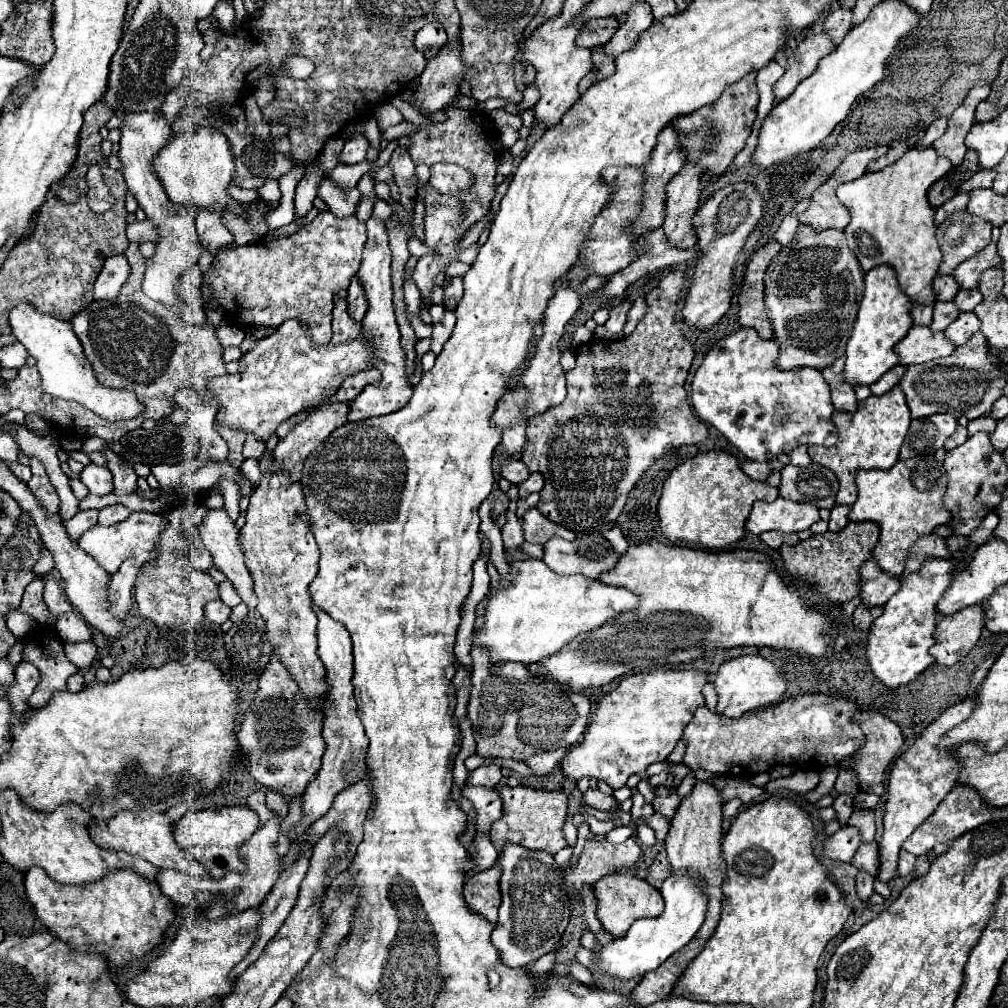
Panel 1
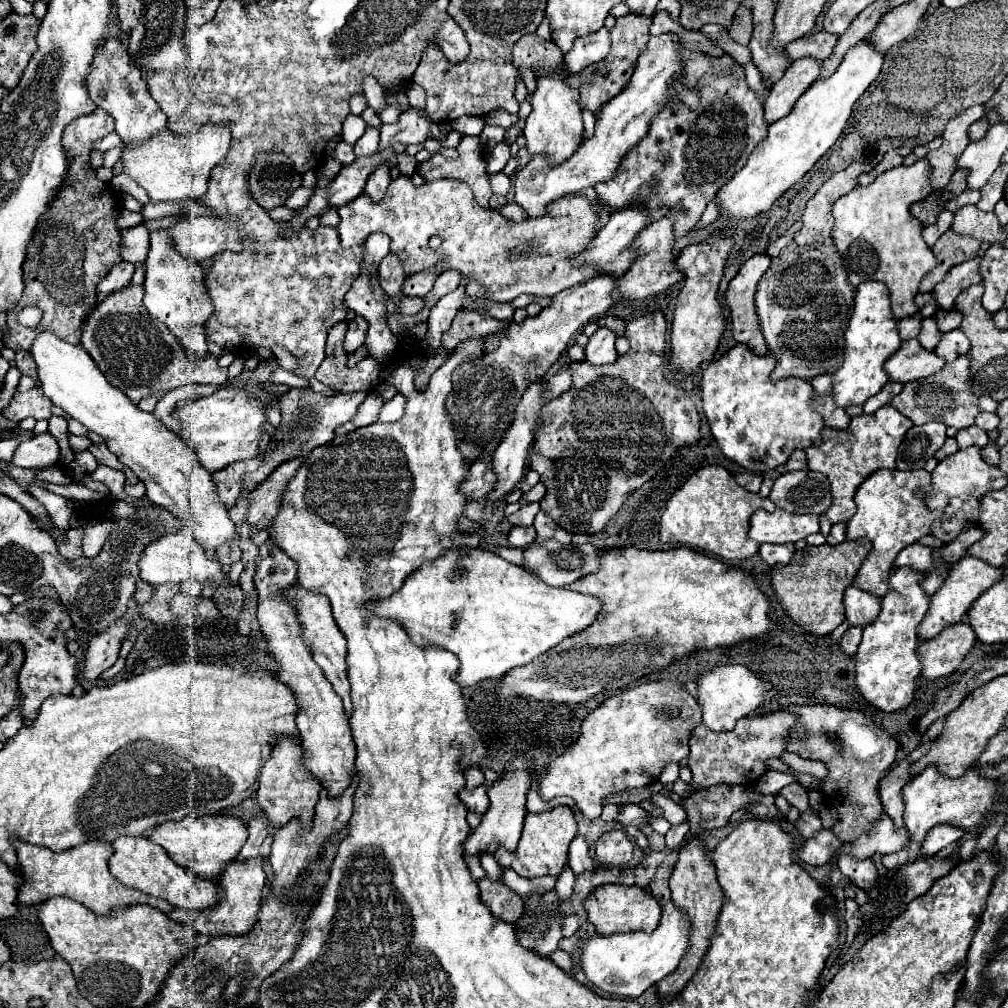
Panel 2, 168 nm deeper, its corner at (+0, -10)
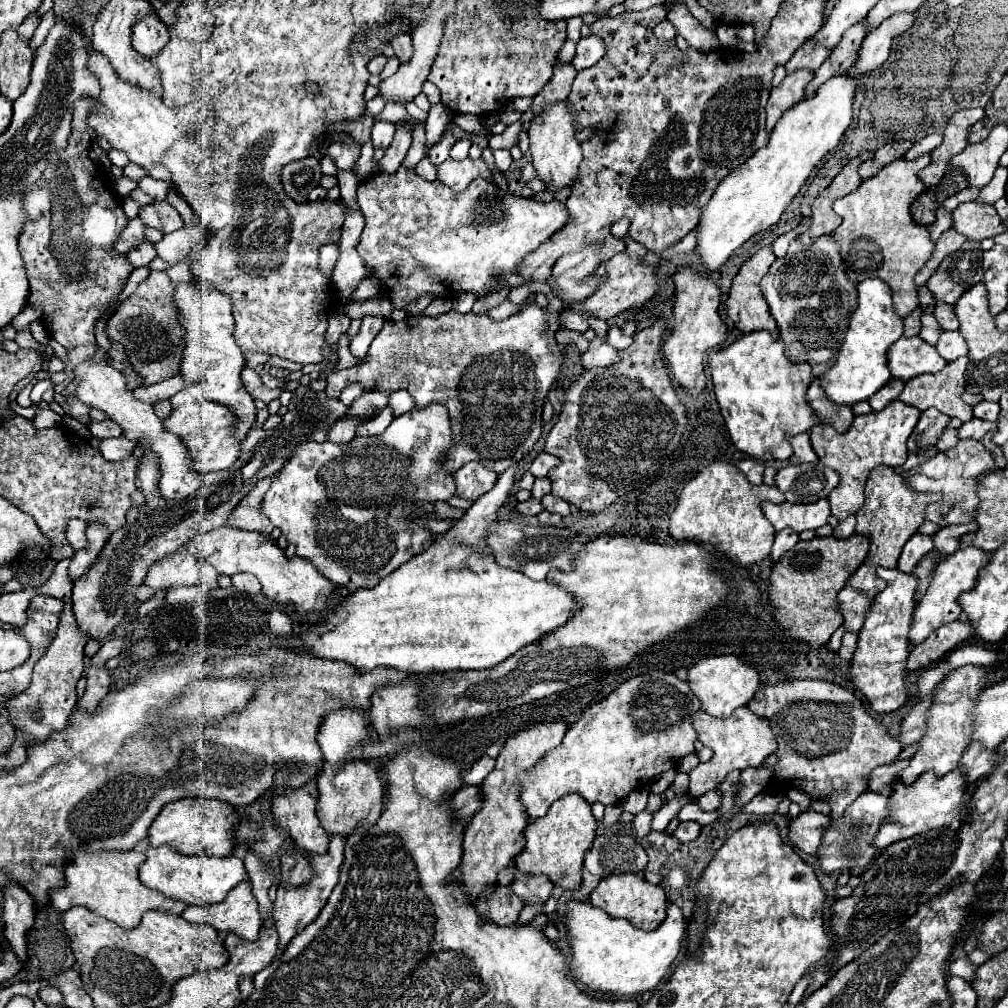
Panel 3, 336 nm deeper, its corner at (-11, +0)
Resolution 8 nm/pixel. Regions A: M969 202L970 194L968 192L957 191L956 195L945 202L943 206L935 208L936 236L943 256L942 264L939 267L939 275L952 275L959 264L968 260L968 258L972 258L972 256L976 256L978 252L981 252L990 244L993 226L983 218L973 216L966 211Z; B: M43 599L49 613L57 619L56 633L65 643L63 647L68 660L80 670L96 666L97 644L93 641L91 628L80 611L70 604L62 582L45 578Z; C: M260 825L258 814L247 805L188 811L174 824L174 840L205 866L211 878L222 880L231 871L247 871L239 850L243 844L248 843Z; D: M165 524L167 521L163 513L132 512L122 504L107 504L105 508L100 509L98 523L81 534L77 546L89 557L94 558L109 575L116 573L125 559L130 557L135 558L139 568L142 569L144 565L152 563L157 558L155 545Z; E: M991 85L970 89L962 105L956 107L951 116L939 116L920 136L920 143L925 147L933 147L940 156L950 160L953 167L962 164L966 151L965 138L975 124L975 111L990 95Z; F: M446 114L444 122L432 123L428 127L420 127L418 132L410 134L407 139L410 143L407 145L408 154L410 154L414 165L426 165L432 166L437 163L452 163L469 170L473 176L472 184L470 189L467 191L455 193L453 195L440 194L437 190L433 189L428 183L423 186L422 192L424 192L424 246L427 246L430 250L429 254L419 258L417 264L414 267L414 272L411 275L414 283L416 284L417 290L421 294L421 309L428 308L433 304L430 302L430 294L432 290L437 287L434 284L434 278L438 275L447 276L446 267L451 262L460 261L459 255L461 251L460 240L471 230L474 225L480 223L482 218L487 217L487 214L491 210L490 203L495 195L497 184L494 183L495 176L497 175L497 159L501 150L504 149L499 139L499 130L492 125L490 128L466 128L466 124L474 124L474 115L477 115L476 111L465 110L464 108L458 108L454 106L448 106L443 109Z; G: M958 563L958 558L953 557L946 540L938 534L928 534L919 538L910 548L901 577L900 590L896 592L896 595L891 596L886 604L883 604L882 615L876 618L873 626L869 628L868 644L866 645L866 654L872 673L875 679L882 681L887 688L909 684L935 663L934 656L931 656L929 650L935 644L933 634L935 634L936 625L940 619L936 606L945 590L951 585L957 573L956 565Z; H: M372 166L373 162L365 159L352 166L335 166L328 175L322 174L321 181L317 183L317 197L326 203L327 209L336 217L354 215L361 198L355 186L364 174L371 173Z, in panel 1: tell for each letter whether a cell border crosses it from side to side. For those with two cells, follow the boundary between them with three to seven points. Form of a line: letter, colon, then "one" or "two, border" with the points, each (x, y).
A: two, border (965, 210), (950, 213), (937, 225)
B: two, border (92, 641), (78, 642), (65, 643)
C: one
D: two, border (132, 513), (115, 523), (98, 523)
E: two, border (947, 117), (943, 133), (931, 144), (932, 146)
F: one
G: two, border (953, 557), (930, 557), (917, 570), (903, 574)
H: two, border (326, 175), (338, 185), (354, 187)

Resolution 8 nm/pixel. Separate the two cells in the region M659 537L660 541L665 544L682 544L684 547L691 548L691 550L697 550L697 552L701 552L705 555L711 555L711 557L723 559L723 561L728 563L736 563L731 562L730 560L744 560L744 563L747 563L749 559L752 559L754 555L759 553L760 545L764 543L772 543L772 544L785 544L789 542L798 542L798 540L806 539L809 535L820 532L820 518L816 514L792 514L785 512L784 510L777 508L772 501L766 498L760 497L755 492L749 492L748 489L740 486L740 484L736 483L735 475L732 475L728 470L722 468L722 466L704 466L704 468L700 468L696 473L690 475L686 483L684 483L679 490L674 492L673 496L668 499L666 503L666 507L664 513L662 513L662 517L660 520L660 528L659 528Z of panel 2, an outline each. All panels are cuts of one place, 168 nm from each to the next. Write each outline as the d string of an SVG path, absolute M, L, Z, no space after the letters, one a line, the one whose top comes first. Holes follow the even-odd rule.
M704 466L696 473L691 474L686 483L668 499L660 520L660 541L665 544L682 544L691 550L723 559L728 563L736 563L730 560L744 560L744 563L747 563L749 559L759 553L761 545L755 540L749 539L748 536L752 514L758 509L774 512L777 507L768 497L762 498L757 493L749 492L748 489L737 484L735 475L722 466Z
M780 508L774 512L758 509L752 514L748 536L761 545L785 544L819 532L820 518L816 514L792 514Z

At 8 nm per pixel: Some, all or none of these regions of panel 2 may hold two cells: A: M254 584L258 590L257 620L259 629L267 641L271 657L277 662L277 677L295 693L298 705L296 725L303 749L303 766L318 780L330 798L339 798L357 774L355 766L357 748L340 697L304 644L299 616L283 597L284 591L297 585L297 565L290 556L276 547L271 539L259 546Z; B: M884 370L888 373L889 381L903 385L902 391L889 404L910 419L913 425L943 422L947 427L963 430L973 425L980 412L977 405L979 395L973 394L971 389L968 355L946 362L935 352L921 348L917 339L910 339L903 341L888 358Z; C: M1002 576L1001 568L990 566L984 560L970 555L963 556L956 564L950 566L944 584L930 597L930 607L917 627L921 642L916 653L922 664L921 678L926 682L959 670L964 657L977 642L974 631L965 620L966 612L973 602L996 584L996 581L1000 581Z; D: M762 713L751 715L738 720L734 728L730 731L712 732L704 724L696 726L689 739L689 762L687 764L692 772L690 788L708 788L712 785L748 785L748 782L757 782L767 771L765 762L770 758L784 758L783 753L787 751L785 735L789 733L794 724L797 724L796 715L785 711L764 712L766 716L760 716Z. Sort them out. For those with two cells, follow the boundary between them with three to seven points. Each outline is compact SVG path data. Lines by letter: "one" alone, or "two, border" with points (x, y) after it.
A: one
B: two, border (947, 363), (926, 378), (902, 384)
C: two, border (964, 620), (946, 625), (932, 637), (921, 641)
D: one

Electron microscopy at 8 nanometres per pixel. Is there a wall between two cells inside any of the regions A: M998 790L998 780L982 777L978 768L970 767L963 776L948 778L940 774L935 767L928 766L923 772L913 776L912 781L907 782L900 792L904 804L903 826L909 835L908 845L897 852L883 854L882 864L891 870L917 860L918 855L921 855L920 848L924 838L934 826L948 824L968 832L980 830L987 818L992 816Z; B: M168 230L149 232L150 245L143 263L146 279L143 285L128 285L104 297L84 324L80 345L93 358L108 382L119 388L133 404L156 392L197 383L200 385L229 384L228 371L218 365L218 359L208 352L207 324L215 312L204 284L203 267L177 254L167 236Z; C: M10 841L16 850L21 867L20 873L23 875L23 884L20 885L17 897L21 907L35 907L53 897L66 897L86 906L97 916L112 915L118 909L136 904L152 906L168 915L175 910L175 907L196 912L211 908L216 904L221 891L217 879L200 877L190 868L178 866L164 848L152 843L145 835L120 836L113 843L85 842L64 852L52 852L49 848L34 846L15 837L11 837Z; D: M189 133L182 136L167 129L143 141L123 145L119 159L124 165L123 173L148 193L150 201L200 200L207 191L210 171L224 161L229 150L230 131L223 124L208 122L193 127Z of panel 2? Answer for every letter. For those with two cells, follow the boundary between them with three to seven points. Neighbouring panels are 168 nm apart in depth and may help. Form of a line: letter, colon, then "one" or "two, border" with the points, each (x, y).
A: one
B: two, border (143, 284), (142, 302), (147, 312), (167, 328), (192, 359), (204, 359), (210, 355)
C: two, border (112, 843), (114, 851), (108, 860), (109, 871), (125, 885), (165, 899), (175, 906)
D: one

